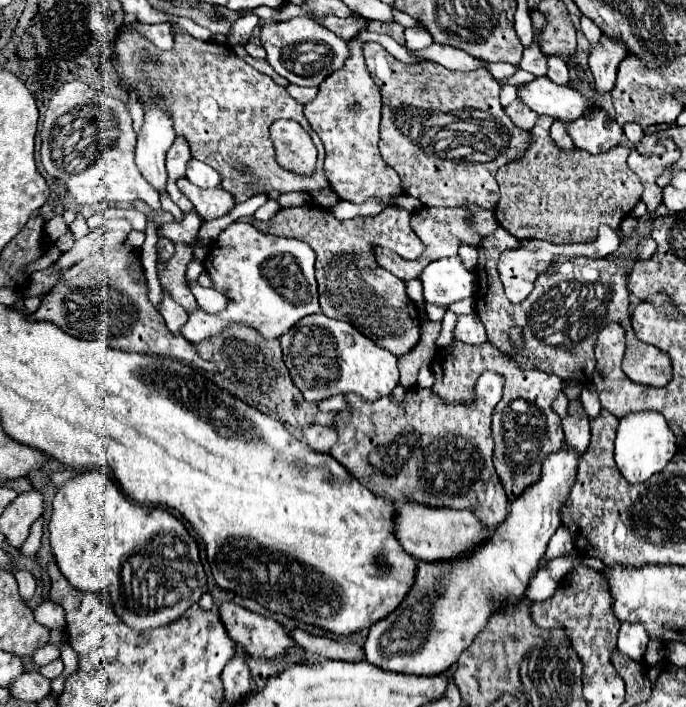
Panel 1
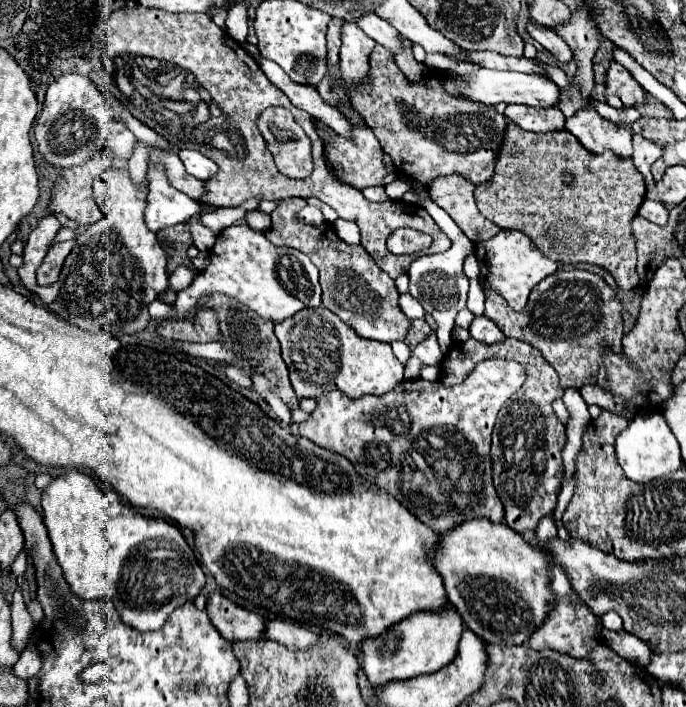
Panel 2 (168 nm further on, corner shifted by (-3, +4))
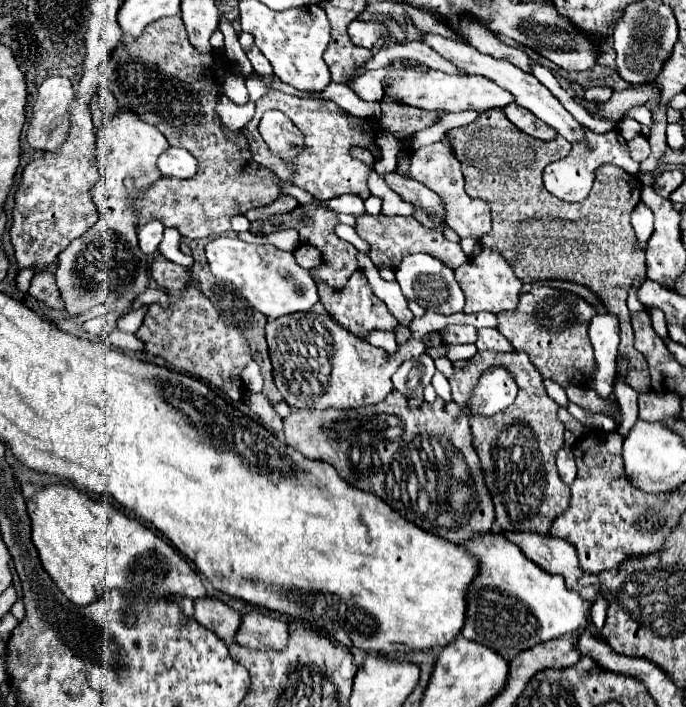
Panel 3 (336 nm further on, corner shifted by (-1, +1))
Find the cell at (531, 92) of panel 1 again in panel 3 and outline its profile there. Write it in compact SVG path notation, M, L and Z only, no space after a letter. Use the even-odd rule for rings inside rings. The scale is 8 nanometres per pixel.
M406 61L394 63L396 69L384 77L384 85L388 85L388 93L400 103L414 105L414 107L428 109L428 111L444 111L444 113L458 113L458 111L466 111L466 109L486 111L486 109L494 109L494 107L502 109L510 103L514 103L514 95L506 93L506 89L502 89L500 85L494 85L494 81L490 81L488 77L448 75L448 73L434 71L434 69L428 69L418 63L412 69L402 69L404 63Z

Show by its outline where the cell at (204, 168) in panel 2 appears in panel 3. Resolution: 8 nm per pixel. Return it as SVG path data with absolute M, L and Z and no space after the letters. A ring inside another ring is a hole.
M168 149L158 159L158 169L166 177L190 179L190 177L194 177L196 167L198 167L198 161L194 161L192 153L186 149Z

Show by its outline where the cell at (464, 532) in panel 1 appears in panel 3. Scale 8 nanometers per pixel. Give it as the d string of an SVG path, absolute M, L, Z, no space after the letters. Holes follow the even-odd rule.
M480 533L478 537L464 541L464 547L478 559L478 573L470 581L466 595L462 637L482 643L506 661L512 661L518 653L536 643L588 627L590 603L566 589L562 577L550 575L534 565L534 561L530 561L522 549L502 533Z

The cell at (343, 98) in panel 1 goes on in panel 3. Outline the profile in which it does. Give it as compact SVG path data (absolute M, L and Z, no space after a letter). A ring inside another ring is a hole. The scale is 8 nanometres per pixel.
M352 21L348 25L348 35L352 39L354 45L358 47L366 47L372 49L376 45L376 41L380 39L382 27L374 25L374 23L362 23L362 21Z

